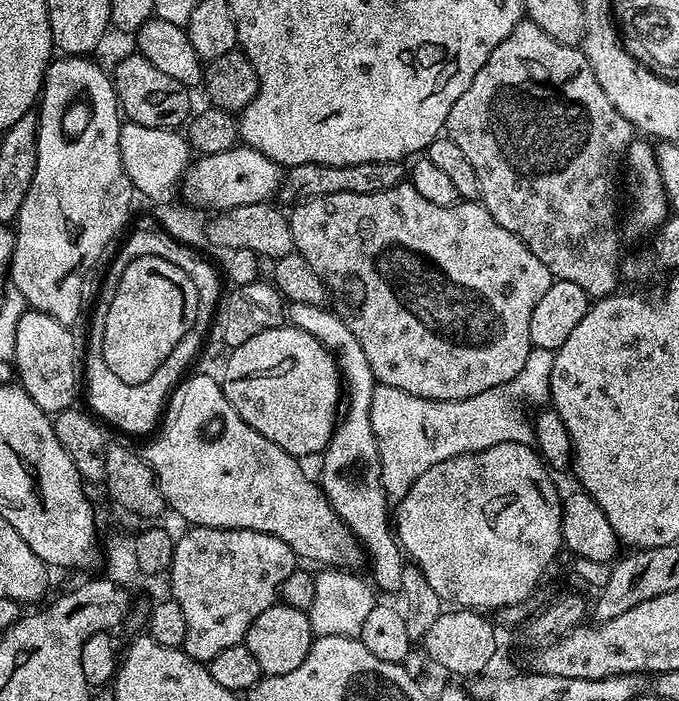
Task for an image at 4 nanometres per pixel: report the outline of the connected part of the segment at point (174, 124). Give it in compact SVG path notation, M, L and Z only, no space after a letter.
M131 55L125 60L118 61L116 72L114 71L114 87L116 98L120 101L121 113L133 124L179 129L193 111L193 109L191 110L192 100L188 97L191 96L189 89L185 88L182 82L174 82L174 78L162 74L162 70L158 70L152 63L146 62L144 56Z

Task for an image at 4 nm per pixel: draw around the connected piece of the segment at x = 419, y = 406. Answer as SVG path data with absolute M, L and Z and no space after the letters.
M533 348L526 358L526 366L508 384L486 390L482 394L474 394L474 398L461 400L427 400L421 396L410 394L406 390L398 390L398 386L377 384L374 396L370 398L370 426L374 432L378 454L380 455L380 477L384 494L388 498L399 498L410 490L410 486L430 466L467 452L481 452L490 446L499 444L531 445L534 440L533 421L524 413L524 404L544 406L549 403L550 374L554 370L554 353L550 350Z

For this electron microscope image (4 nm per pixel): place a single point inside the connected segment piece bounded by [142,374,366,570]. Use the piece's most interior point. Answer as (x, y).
(237, 479)

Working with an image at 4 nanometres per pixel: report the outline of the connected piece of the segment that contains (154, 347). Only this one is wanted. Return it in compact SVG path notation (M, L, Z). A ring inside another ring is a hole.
M143 256L134 258L127 266L119 269L120 281L116 289L110 292L108 312L104 315L106 326L102 338L102 354L106 358L106 366L122 378L127 384L141 384L166 362L170 350L182 342L182 338L190 331L198 314L198 290L188 277L188 272L179 268L174 262L166 262L166 258Z

